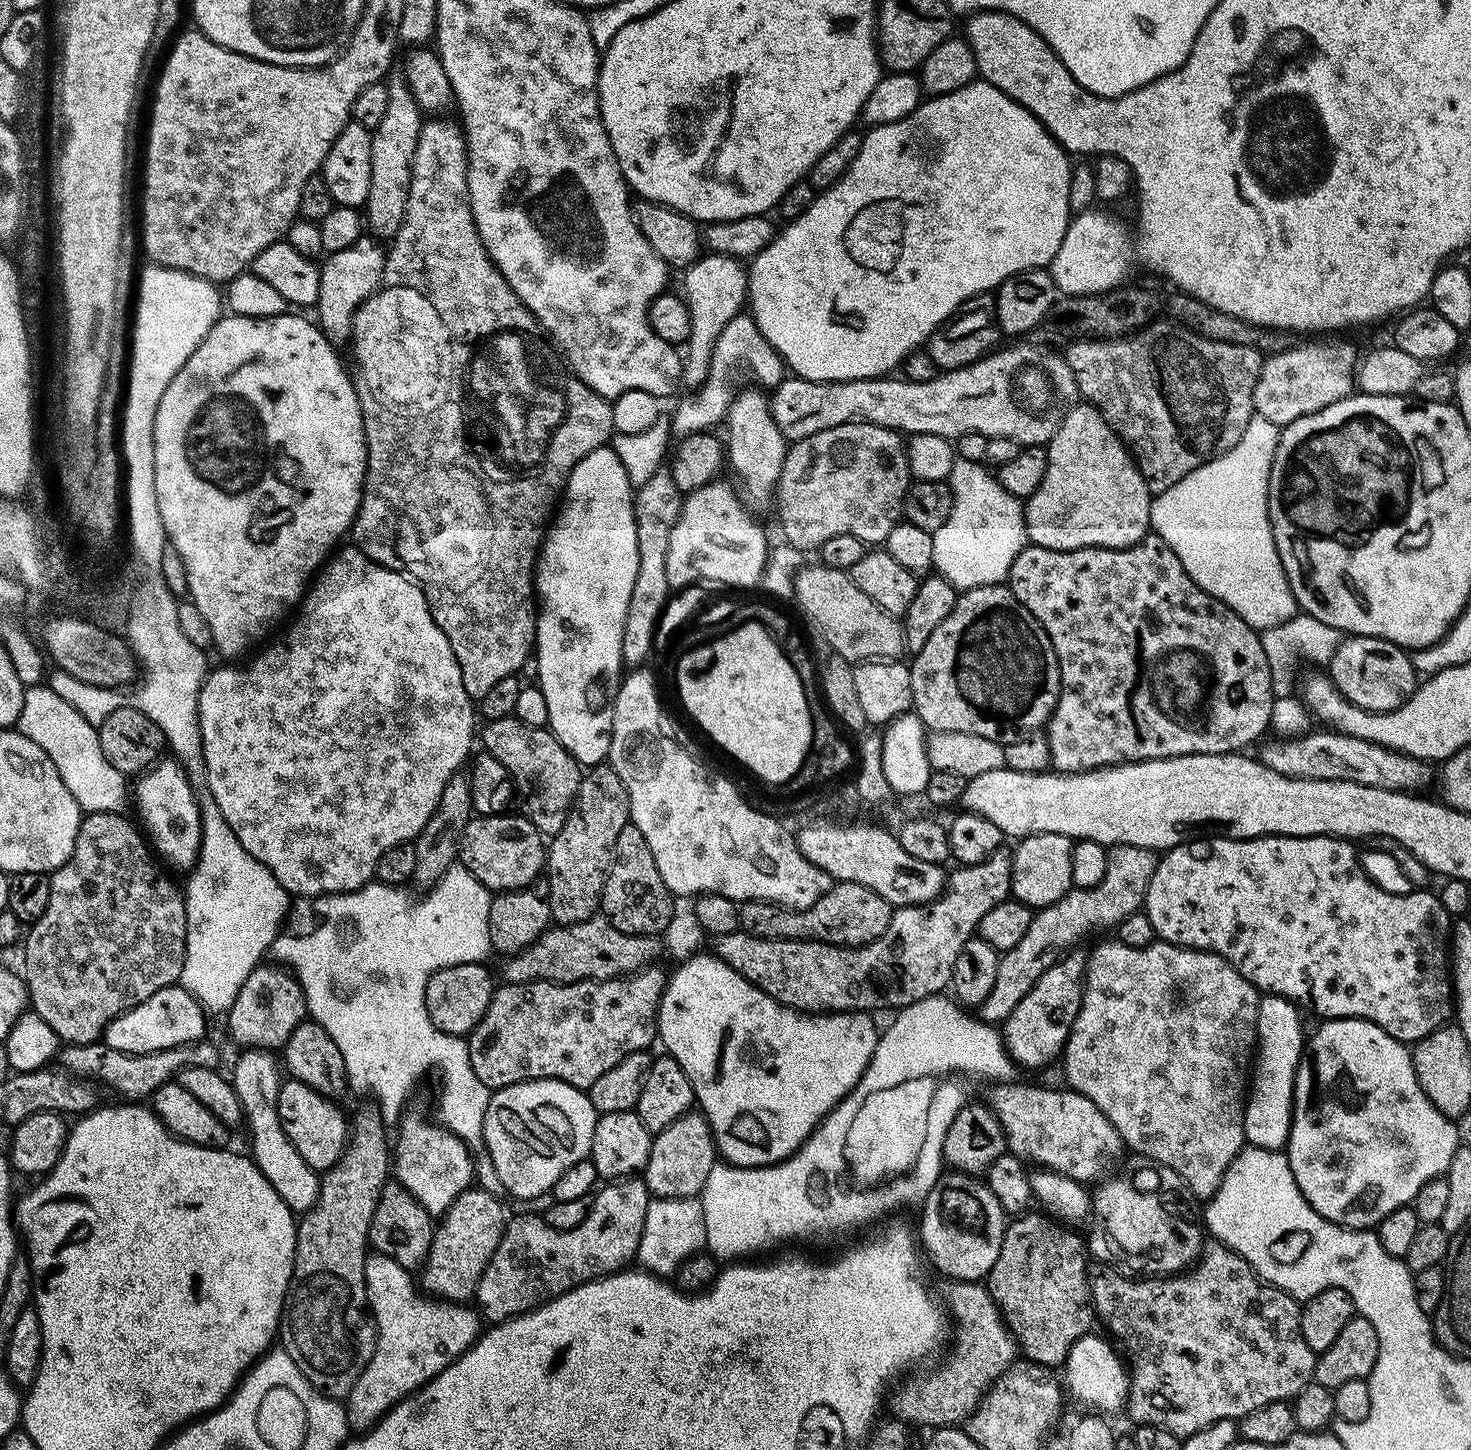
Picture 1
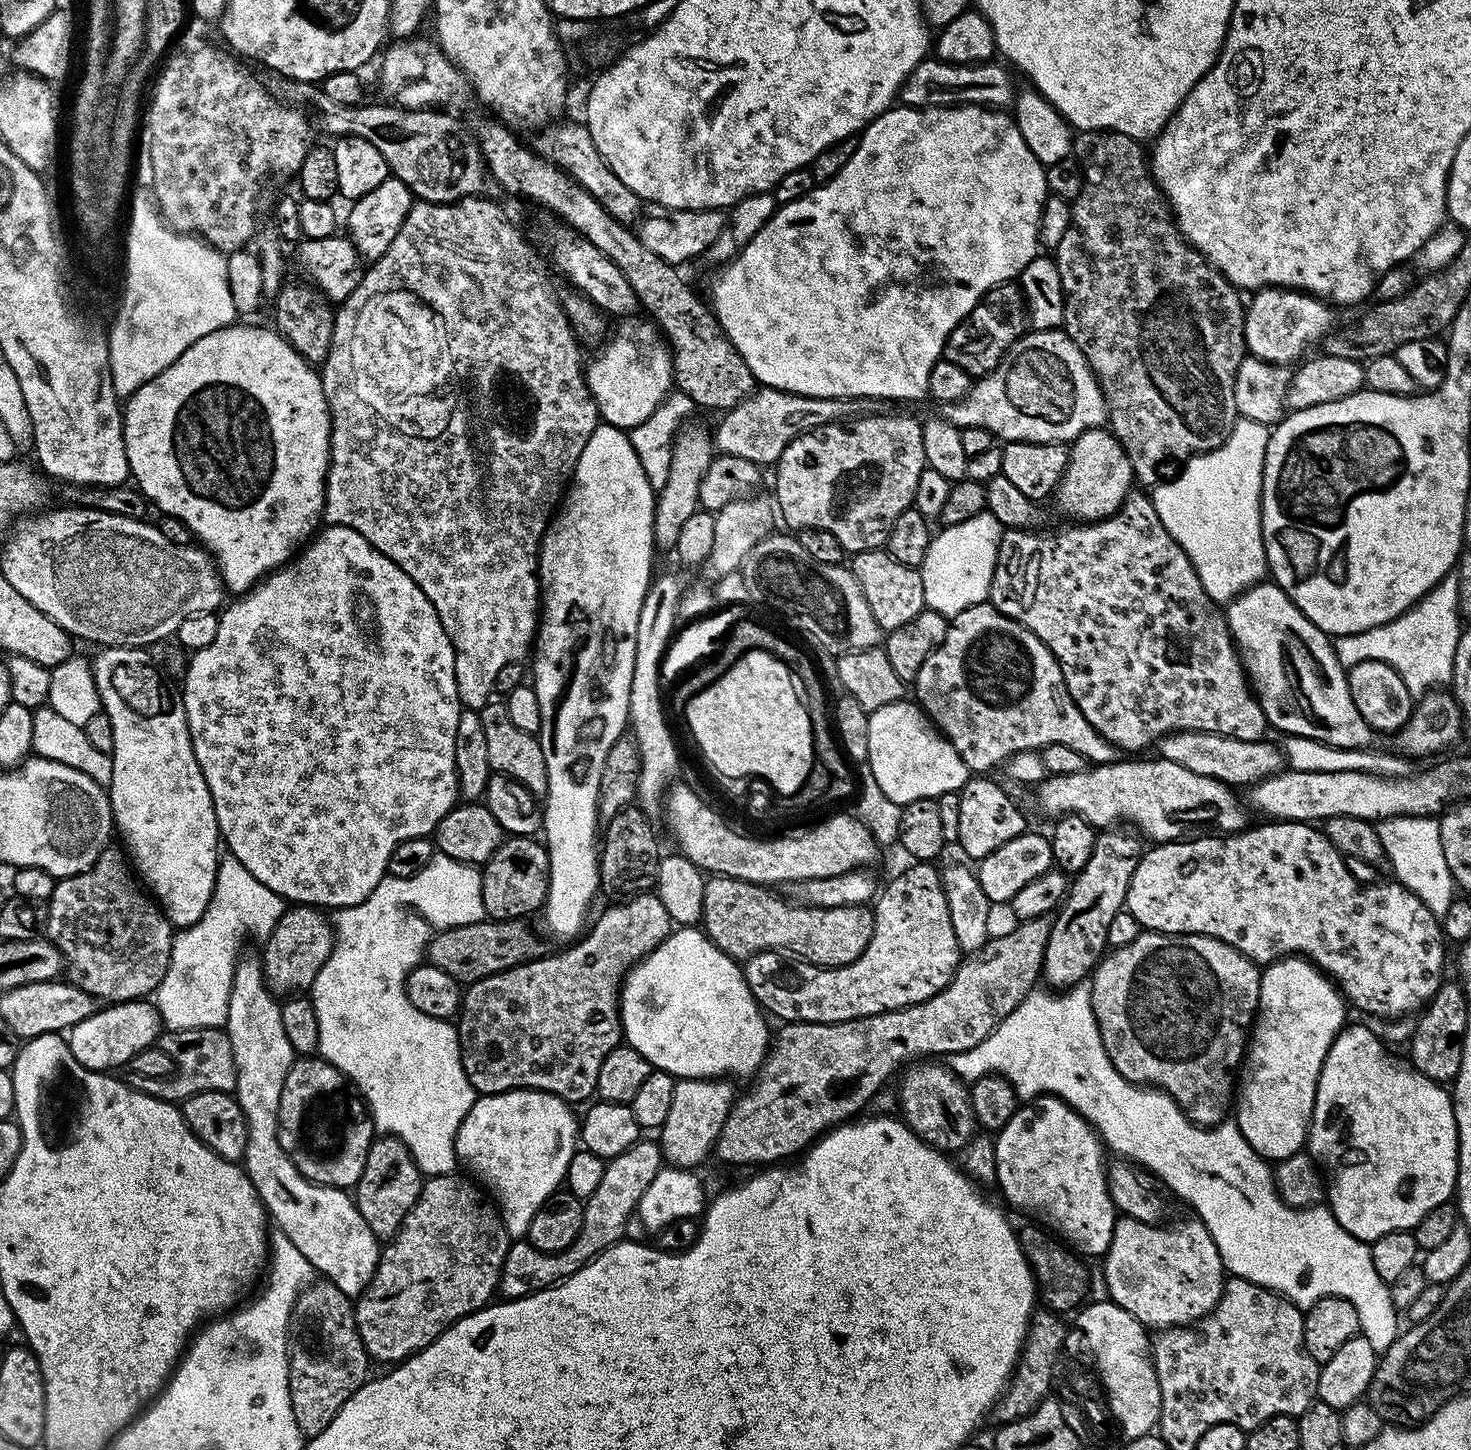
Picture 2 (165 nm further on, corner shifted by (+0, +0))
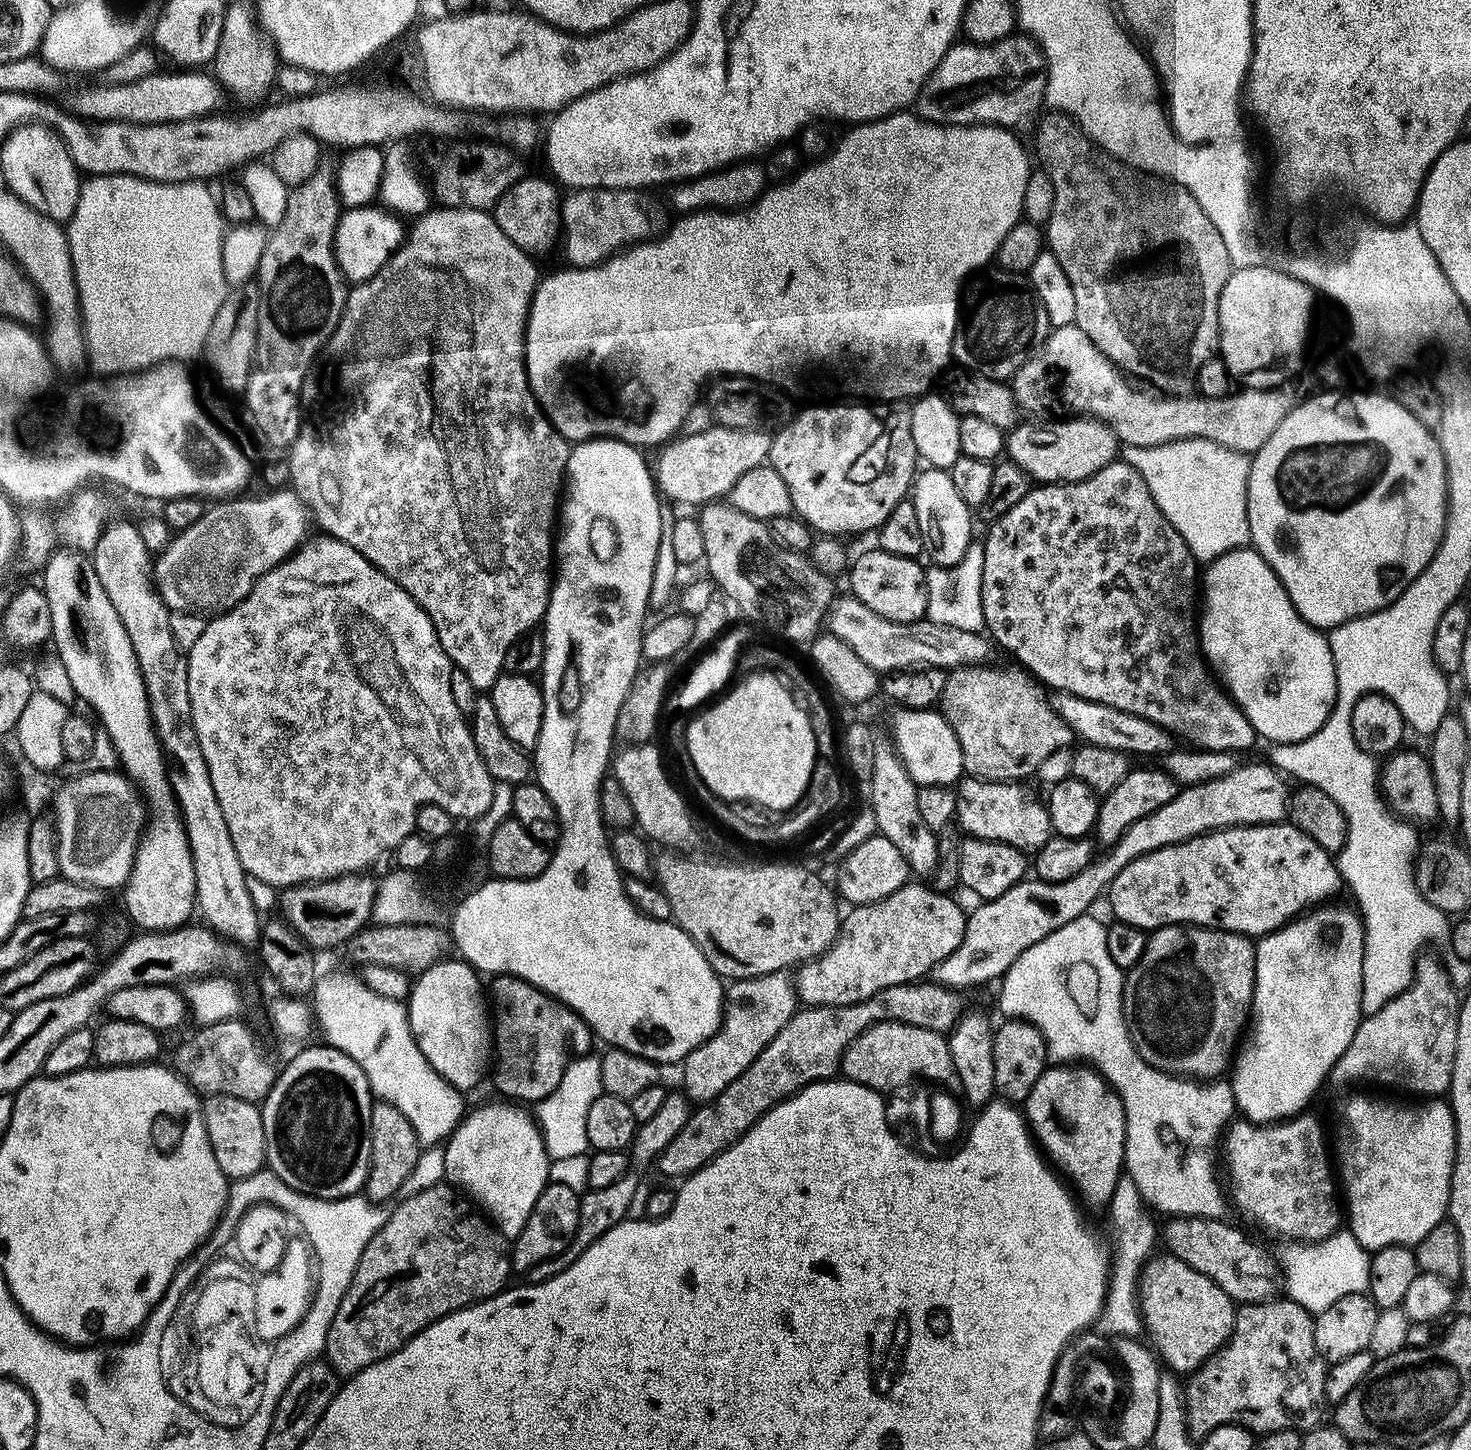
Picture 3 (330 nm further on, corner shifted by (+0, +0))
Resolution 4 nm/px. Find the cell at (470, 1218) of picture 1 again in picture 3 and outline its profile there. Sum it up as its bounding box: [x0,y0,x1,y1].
[328,1182,514,1377]

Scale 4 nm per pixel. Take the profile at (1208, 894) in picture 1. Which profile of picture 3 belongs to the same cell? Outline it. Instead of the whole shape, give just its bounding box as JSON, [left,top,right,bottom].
[1106,822,1342,938]

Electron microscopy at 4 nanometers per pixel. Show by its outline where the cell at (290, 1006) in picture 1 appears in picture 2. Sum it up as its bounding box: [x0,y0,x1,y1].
[263,904,334,998]

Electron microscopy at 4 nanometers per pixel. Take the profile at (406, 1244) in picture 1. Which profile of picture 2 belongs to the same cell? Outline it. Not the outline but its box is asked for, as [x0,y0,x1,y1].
[354,1134,422,1238]

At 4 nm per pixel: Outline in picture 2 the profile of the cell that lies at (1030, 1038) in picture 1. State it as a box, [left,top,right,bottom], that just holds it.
[1042,826,1142,989]

